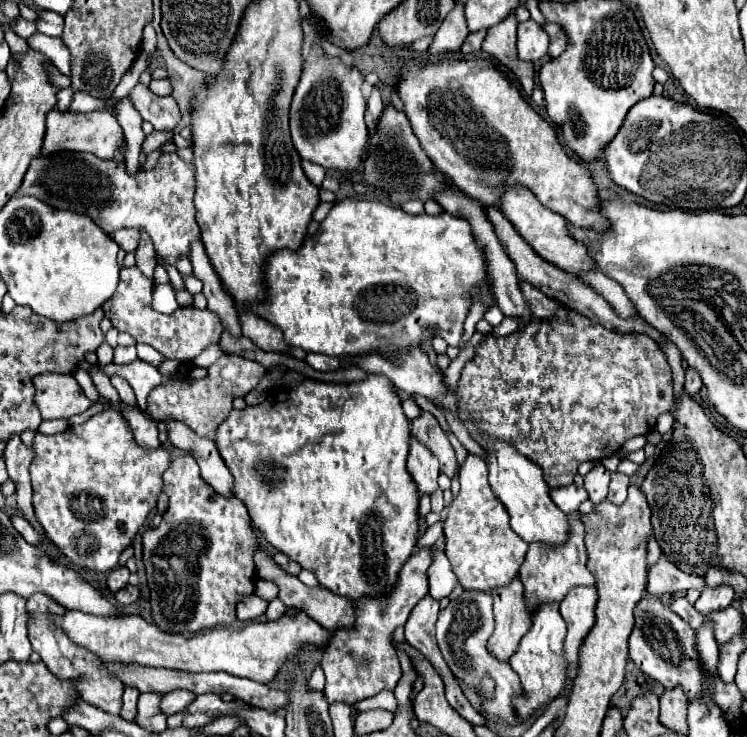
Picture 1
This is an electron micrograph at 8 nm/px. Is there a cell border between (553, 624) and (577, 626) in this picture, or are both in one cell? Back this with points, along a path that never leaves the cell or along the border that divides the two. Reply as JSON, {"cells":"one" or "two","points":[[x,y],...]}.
{"cells":"two","points":[[559,603],[559,611],[561,617],[567,624],[567,634],[565,635],[564,650],[565,657],[567,657],[569,662],[569,670]]}

